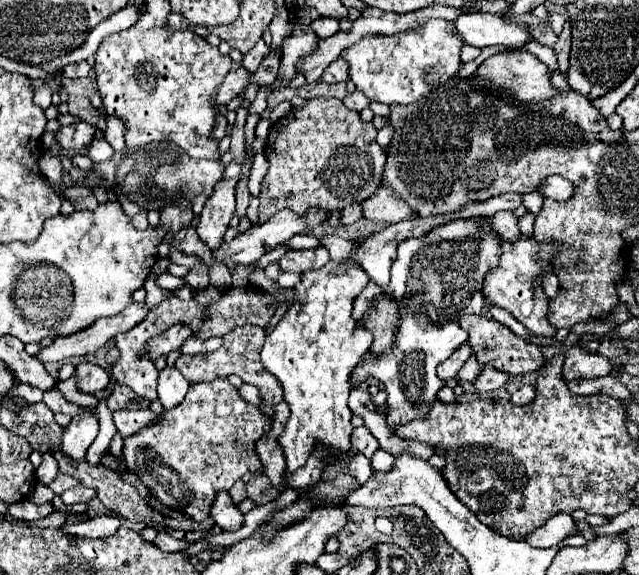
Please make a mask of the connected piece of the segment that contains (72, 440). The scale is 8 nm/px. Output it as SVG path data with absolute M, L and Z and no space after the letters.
M80 411L72 417L70 425L64 429L62 447L72 459L84 459L88 447L98 435L98 415L90 411Z

